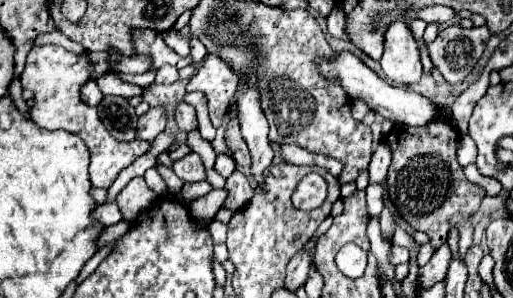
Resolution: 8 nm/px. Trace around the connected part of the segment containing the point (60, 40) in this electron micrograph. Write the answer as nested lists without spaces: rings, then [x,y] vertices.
[[[57,29],[53,32],[49,32],[49,34],[41,34],[41,36],[35,40],[35,45],[37,46],[46,44],[64,47],[66,50],[73,52],[74,54],[85,53],[85,49],[81,44],[71,41]]]

